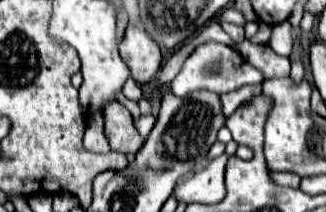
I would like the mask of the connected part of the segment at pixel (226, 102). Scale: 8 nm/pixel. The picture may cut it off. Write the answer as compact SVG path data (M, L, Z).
M261 84L243 86L243 88L235 90L235 92L223 94L223 96L221 96L221 102L223 102L223 112L225 112L225 116L231 116L231 114L239 108L239 104L243 104L243 102L247 102L247 100L251 100L253 96L259 96L259 94L261 94Z

